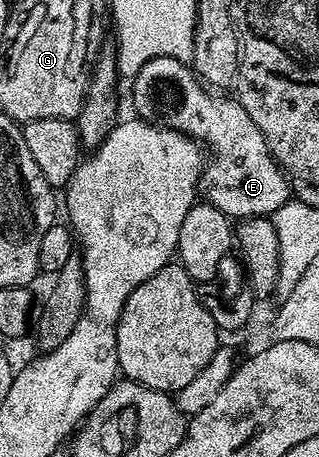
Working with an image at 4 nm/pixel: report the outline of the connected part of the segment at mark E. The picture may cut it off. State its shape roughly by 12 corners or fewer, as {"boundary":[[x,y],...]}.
{"boundary":[[174,58],[131,79],[138,119],[211,157],[199,194],[272,216],[291,183],[236,97]]}

